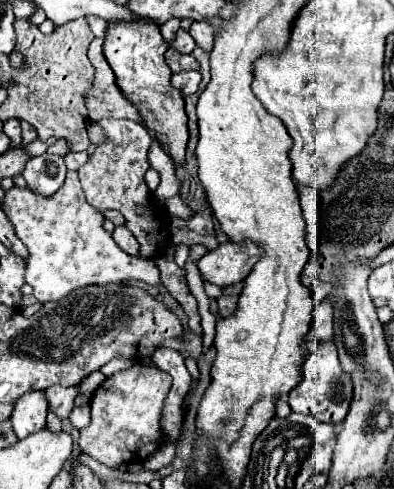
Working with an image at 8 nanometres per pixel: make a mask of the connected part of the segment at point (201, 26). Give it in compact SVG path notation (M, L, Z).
M194 22L192 24L192 28L190 28L190 36L196 40L196 44L202 48L202 50L206 50L206 52L210 52L212 48L214 48L214 36L216 36L216 32L218 32L220 28L216 28L212 22Z

